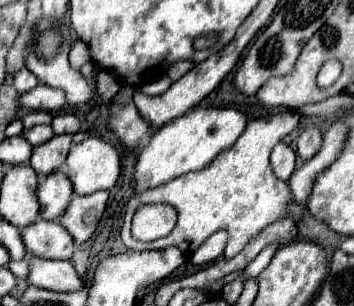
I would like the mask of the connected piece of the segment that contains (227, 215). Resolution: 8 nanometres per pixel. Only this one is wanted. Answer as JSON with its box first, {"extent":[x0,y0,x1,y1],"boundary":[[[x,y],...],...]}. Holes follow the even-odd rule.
{"extent":[121,112,299,258],"boundary":[[[281,112],[277,116],[273,116],[271,120],[263,120],[263,118],[257,118],[257,120],[249,120],[245,132],[239,136],[239,140],[229,148],[229,150],[223,150],[207,168],[203,170],[197,170],[197,172],[191,172],[191,174],[185,174],[185,176],[179,176],[171,182],[167,182],[165,186],[159,186],[159,188],[153,188],[149,192],[143,192],[143,194],[137,194],[133,196],[133,202],[127,204],[127,212],[125,212],[125,218],[123,218],[123,228],[121,228],[121,240],[123,244],[129,248],[129,250],[163,250],[163,248],[169,248],[169,246],[175,246],[179,248],[181,252],[185,254],[191,254],[195,252],[213,232],[217,230],[227,230],[229,234],[229,240],[227,240],[227,246],[225,246],[225,258],[233,258],[237,256],[253,238],[257,238],[269,224],[273,224],[281,214],[287,212],[289,208],[289,202],[291,202],[291,190],[287,186],[287,182],[279,180],[273,170],[271,170],[271,164],[269,164],[269,154],[273,150],[273,146],[283,140],[297,124],[299,124],[299,112]],[[143,204],[169,204],[173,206],[177,212],[179,212],[179,218],[177,218],[177,224],[175,228],[171,230],[171,234],[167,234],[165,238],[159,238],[159,240],[153,240],[153,242],[139,242],[131,236],[131,218],[133,214],[137,212],[137,208],[141,208]]]}

